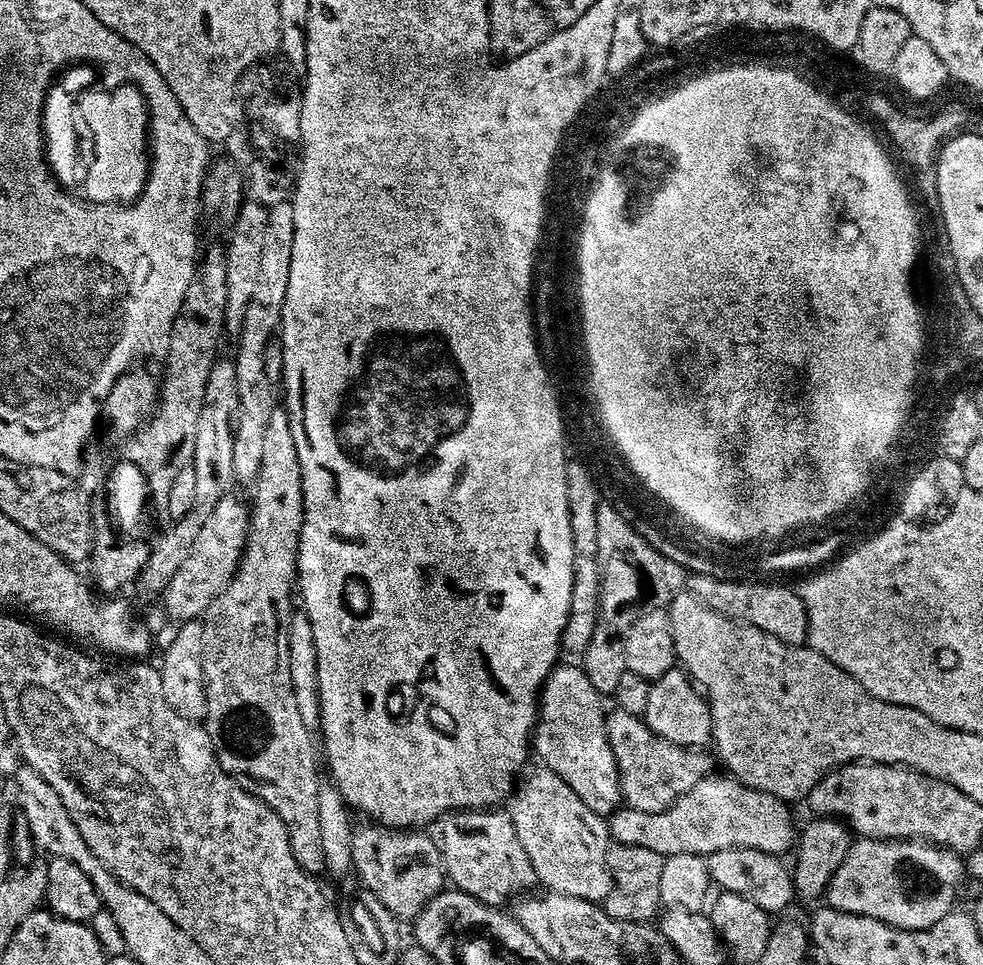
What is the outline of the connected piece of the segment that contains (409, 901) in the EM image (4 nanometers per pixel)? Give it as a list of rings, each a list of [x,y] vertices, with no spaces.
[[[364,822],[352,833],[353,869],[365,889],[373,892],[401,921],[419,917],[429,900],[446,888],[442,848],[420,830],[389,828],[375,822]]]

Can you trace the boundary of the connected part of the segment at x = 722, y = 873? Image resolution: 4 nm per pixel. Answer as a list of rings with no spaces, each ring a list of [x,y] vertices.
[[[731,848],[730,850],[718,850],[707,858],[708,875],[717,889],[742,894],[754,902],[769,914],[780,912],[788,908],[796,896],[796,886],[793,873],[783,864],[784,860],[779,855],[763,853],[762,850],[750,850],[749,848]]]

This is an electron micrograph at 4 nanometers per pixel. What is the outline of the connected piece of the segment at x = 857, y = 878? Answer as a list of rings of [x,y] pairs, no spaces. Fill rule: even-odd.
[[[860,838],[853,843],[851,850],[846,854],[842,866],[832,875],[832,880],[826,889],[826,904],[829,908],[837,908],[850,914],[878,918],[886,922],[892,928],[902,930],[922,930],[942,922],[948,912],[953,911],[956,888],[964,880],[965,857],[959,852],[951,852],[949,848],[940,848],[936,844],[930,844],[923,840],[869,840]],[[900,864],[917,864],[920,868],[932,868],[932,876],[941,884],[937,892],[928,892],[925,896],[919,896],[911,892],[904,885],[904,868]]]

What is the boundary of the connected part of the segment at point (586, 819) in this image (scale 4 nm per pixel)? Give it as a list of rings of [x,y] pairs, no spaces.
[[[536,766],[530,772],[519,781],[506,811],[512,817],[514,830],[518,830],[518,842],[522,842],[522,850],[530,854],[537,881],[541,885],[545,884],[544,888],[549,893],[564,893],[593,902],[607,900],[612,892],[612,872],[608,869],[610,833],[605,817],[590,810],[590,806],[586,806],[586,802],[582,802],[578,794],[574,794],[574,790],[570,790],[570,786],[566,786],[566,782],[562,782],[562,778],[558,778],[558,774],[549,768]]]

